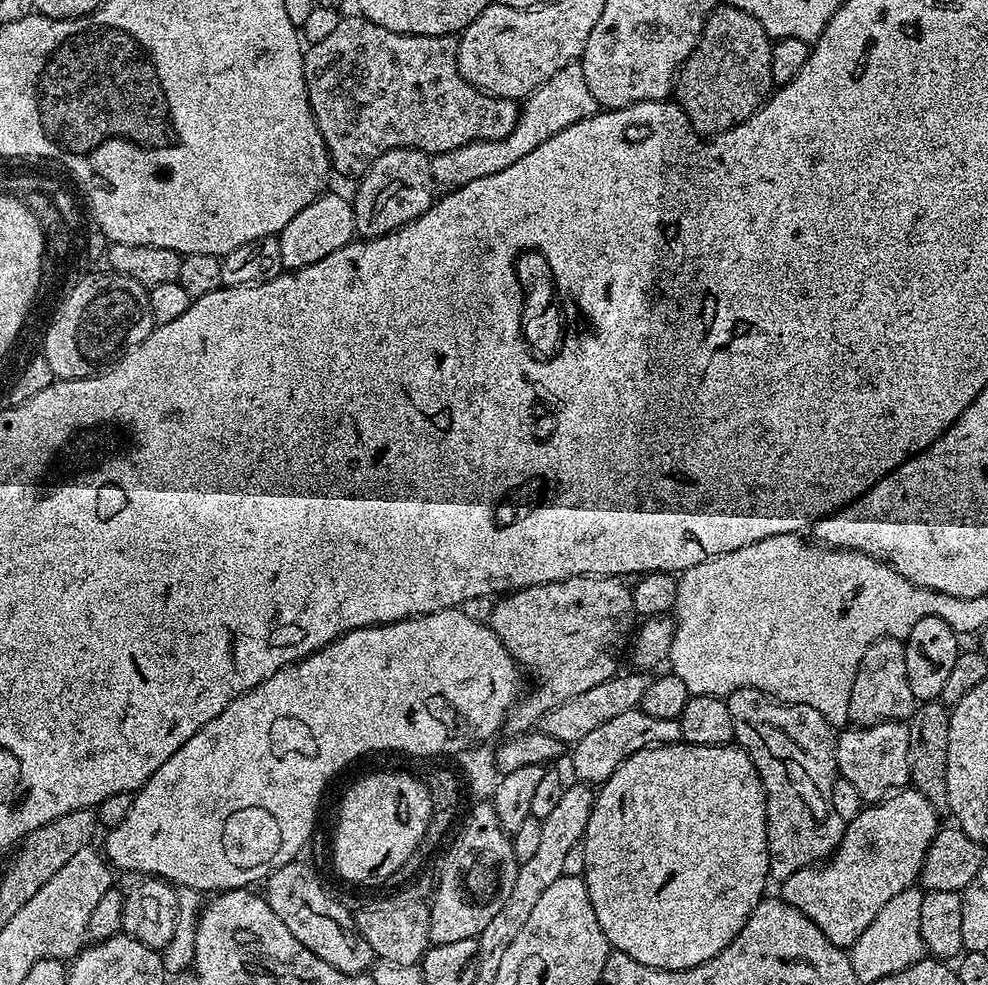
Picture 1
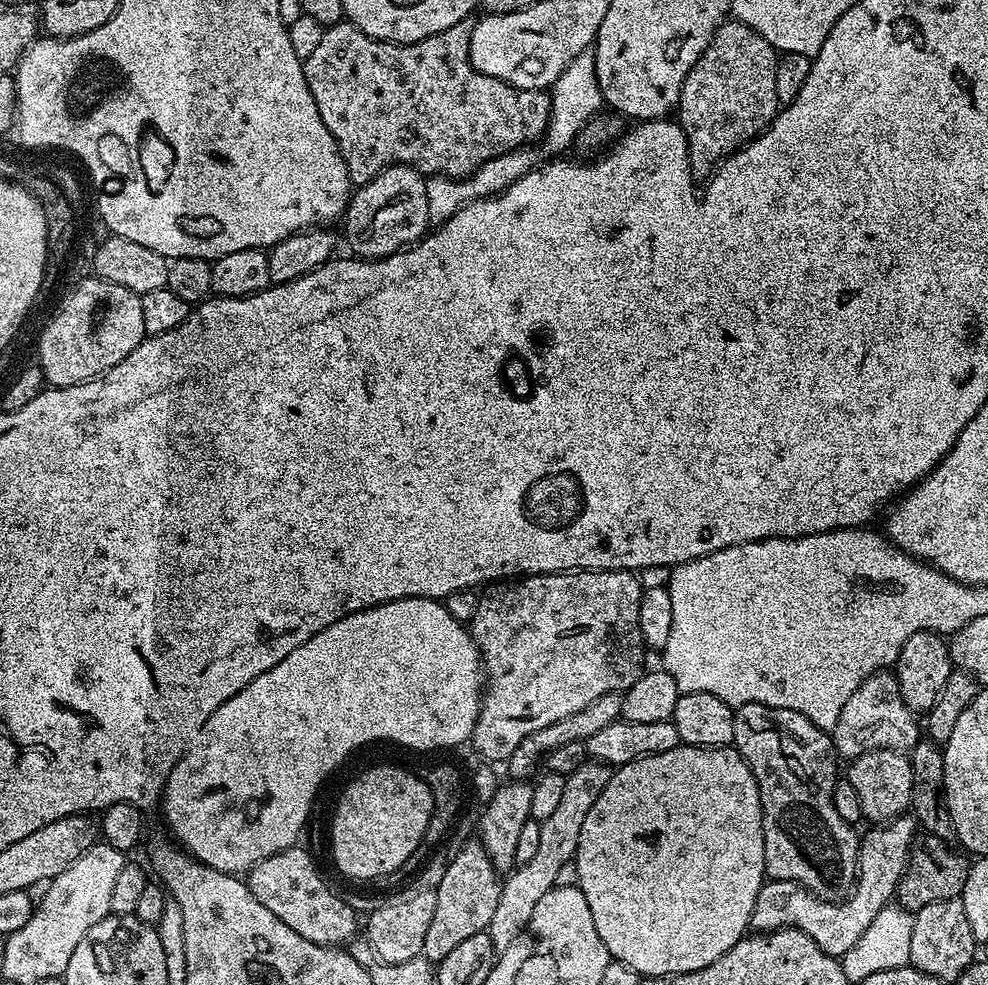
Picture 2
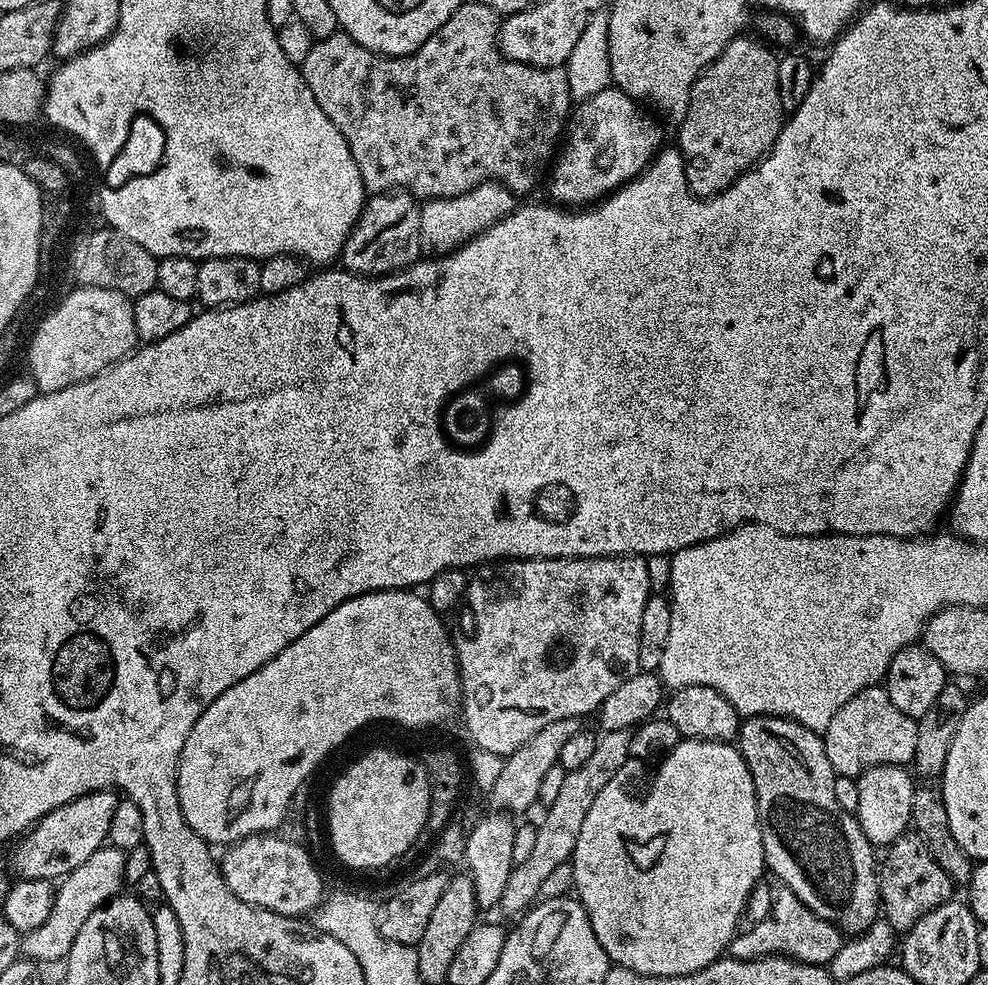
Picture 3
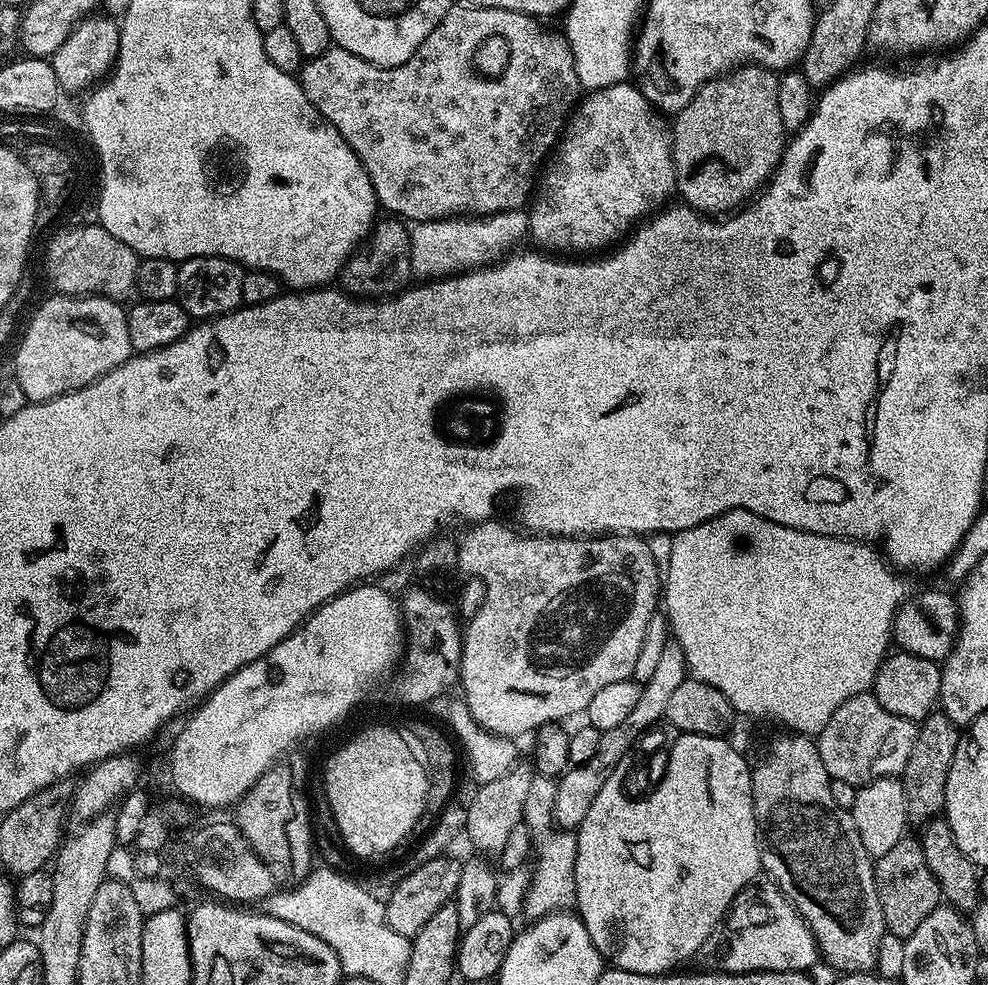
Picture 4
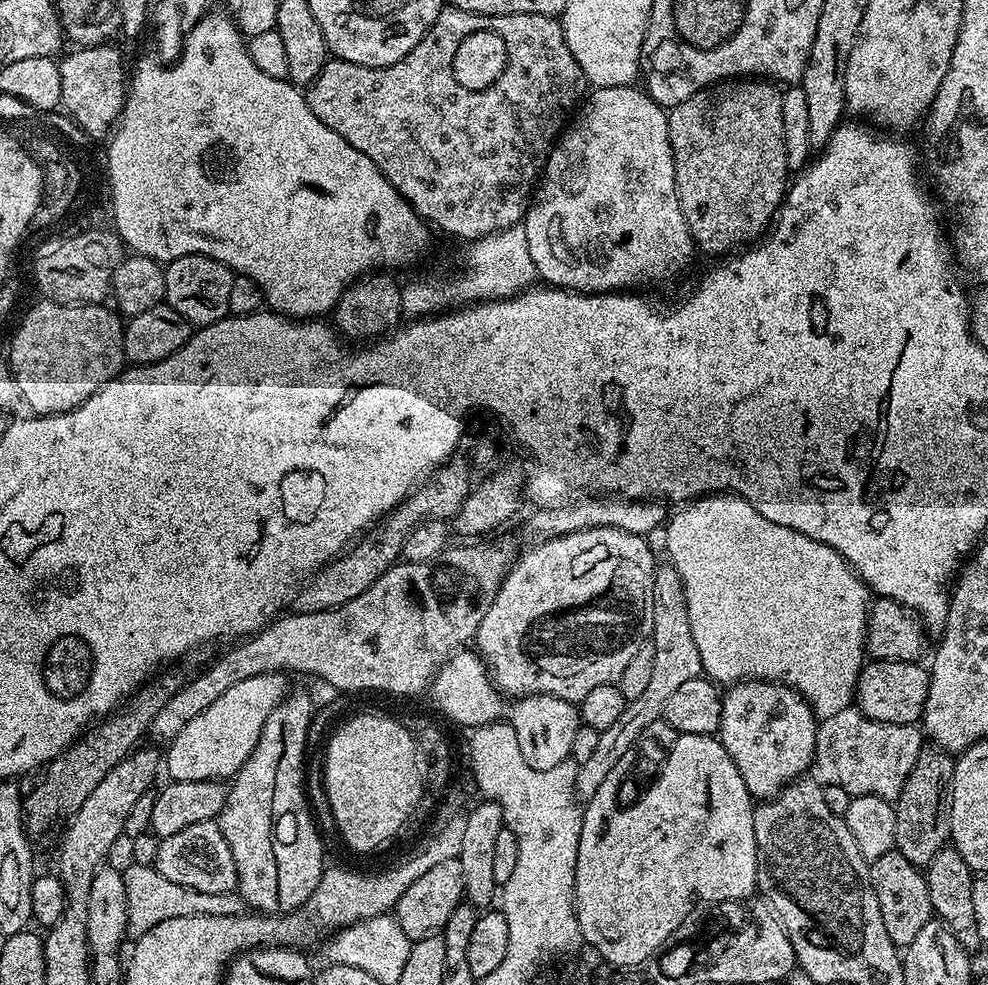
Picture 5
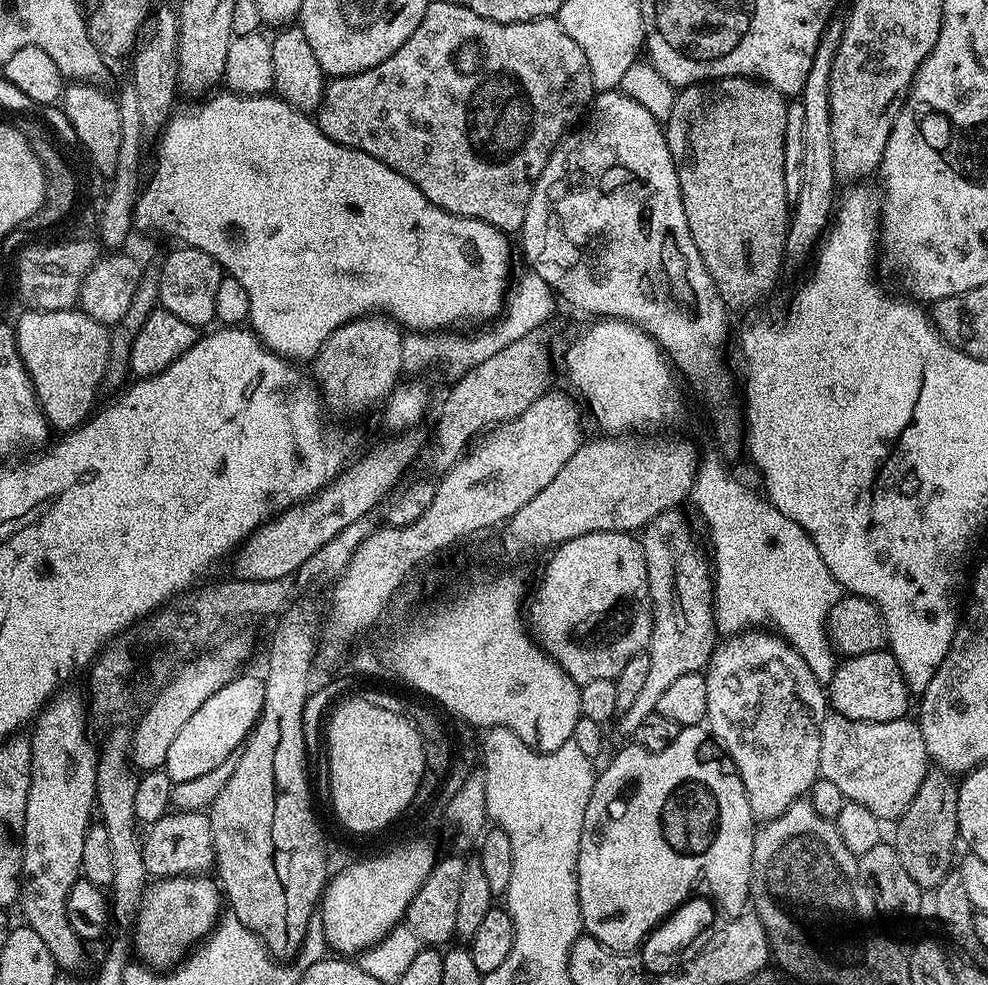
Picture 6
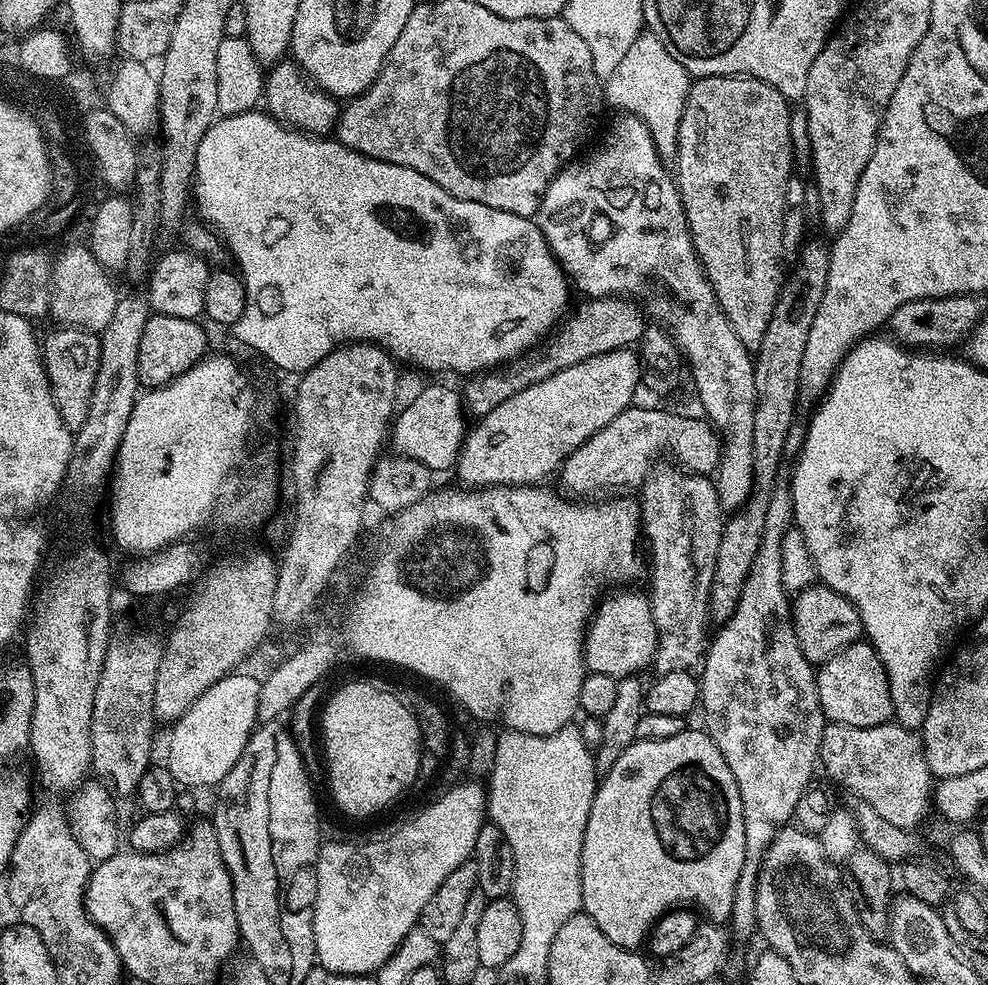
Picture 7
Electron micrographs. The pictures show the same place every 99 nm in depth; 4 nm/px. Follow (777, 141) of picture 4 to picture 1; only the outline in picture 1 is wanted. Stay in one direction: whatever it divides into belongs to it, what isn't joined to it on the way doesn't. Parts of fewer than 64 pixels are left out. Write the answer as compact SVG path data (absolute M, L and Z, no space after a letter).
M727 6L710 13L696 49L686 58L674 81L675 103L701 137L729 132L736 124L746 122L771 97L774 91L770 74L772 45L758 18L750 18L750 14Z

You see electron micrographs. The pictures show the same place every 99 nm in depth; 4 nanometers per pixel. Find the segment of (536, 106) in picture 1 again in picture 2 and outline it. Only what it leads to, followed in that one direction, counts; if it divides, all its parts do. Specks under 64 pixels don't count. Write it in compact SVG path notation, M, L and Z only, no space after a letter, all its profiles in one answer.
M589 50L578 54L566 70L562 70L560 77L550 89L552 97L552 110L548 129L544 132L538 146L525 146L502 154L498 158L490 158L478 170L458 180L451 180L448 176L430 176L425 179L426 206L430 206L430 221L433 225L445 224L458 210L462 210L470 202L484 200L487 196L497 196L505 192L518 178L531 172L541 162L547 162L559 157L569 147L575 145L576 136L596 116L601 115L605 107L604 95L598 86L596 77L596 54Z

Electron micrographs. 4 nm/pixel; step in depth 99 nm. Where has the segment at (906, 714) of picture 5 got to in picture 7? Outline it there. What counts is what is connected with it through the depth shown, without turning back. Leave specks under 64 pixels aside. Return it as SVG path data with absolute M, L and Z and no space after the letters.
M857 642L846 646L834 658L816 668L816 690L818 702L824 711L825 721L846 726L882 726L893 719L892 703L890 702L890 686L888 675L878 658L878 654L867 642Z

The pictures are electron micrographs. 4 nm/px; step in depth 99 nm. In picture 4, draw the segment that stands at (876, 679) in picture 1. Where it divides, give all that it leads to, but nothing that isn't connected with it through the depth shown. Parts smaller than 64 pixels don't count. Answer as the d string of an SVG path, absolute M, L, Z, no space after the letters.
M867 691L842 702L842 706L834 710L830 722L826 722L826 730L822 730L816 740L816 749L822 754L822 766L826 766L833 780L857 786L871 780L887 780L903 773L914 746L917 727L917 721L890 714L890 710L881 706L878 698Z

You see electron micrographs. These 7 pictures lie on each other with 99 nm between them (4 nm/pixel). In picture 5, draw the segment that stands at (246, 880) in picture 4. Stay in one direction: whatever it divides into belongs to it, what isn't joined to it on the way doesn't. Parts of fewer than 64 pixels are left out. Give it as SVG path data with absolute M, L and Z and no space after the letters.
M215 819L195 822L185 829L178 830L176 834L161 839L154 867L163 878L178 882L178 886L190 886L190 890L222 894L235 892L238 888L234 854L230 854L230 846Z

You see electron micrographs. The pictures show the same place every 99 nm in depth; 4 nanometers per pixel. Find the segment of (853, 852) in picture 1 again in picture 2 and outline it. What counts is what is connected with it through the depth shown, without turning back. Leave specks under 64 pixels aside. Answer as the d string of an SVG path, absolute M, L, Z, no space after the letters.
M905 814L869 828L872 829L860 836L858 875L851 894L838 901L823 900L793 880L765 879L754 902L751 931L767 934L780 928L796 928L812 938L826 954L843 958L846 950L862 938L870 922L874 922L878 910L893 903L898 882L908 865L908 851L912 849L918 832L918 821L915 816Z

